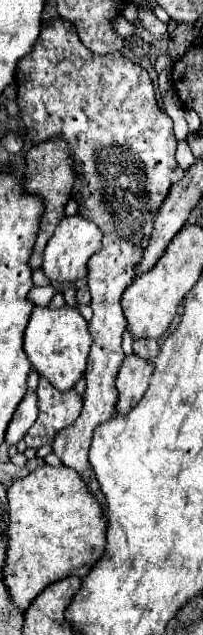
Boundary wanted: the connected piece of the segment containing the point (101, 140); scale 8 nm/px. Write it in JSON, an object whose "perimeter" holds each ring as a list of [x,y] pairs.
{"perimeter":[[[58,17],[50,23],[42,25],[40,37],[34,45],[34,49],[22,57],[16,65],[16,103],[18,103],[18,115],[22,123],[26,125],[26,135],[32,143],[42,143],[52,137],[62,137],[76,161],[78,177],[72,189],[72,197],[78,199],[80,209],[78,213],[84,219],[94,221],[102,233],[102,251],[94,253],[94,257],[88,261],[88,287],[92,293],[92,309],[94,317],[88,323],[88,331],[92,335],[92,347],[88,353],[88,367],[86,367],[86,393],[84,393],[84,409],[80,417],[60,431],[54,437],[52,449],[60,457],[62,465],[72,467],[82,475],[84,483],[88,485],[94,499],[102,505],[104,497],[100,497],[100,487],[96,485],[96,479],[92,477],[92,467],[88,465],[88,449],[92,441],[92,429],[100,425],[100,421],[108,421],[108,417],[114,415],[116,407],[116,373],[124,359],[122,353],[122,333],[126,329],[126,317],[120,305],[124,289],[134,281],[134,265],[140,259],[140,251],[144,249],[144,239],[152,233],[152,217],[156,209],[164,203],[170,187],[178,183],[184,177],[184,171],[176,165],[174,151],[176,151],[176,137],[172,131],[172,119],[158,107],[154,97],[154,87],[148,71],[122,55],[120,51],[108,53],[108,55],[96,55],[90,49],[86,49],[76,29],[70,21]]]}

